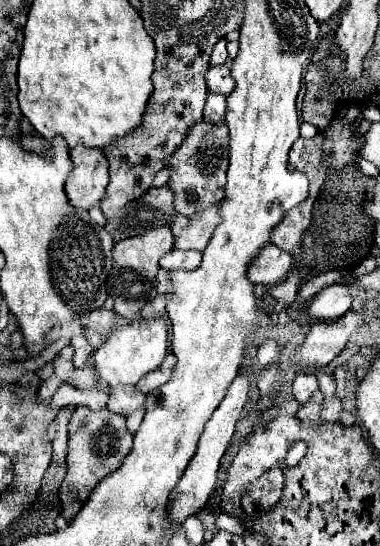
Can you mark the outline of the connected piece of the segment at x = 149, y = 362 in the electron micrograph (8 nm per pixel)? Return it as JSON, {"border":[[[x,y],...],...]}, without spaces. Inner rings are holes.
{"border":[[[163,317],[131,321],[109,335],[109,339],[95,351],[95,369],[99,379],[111,387],[117,385],[137,385],[139,379],[155,371],[167,355],[167,325]]]}

